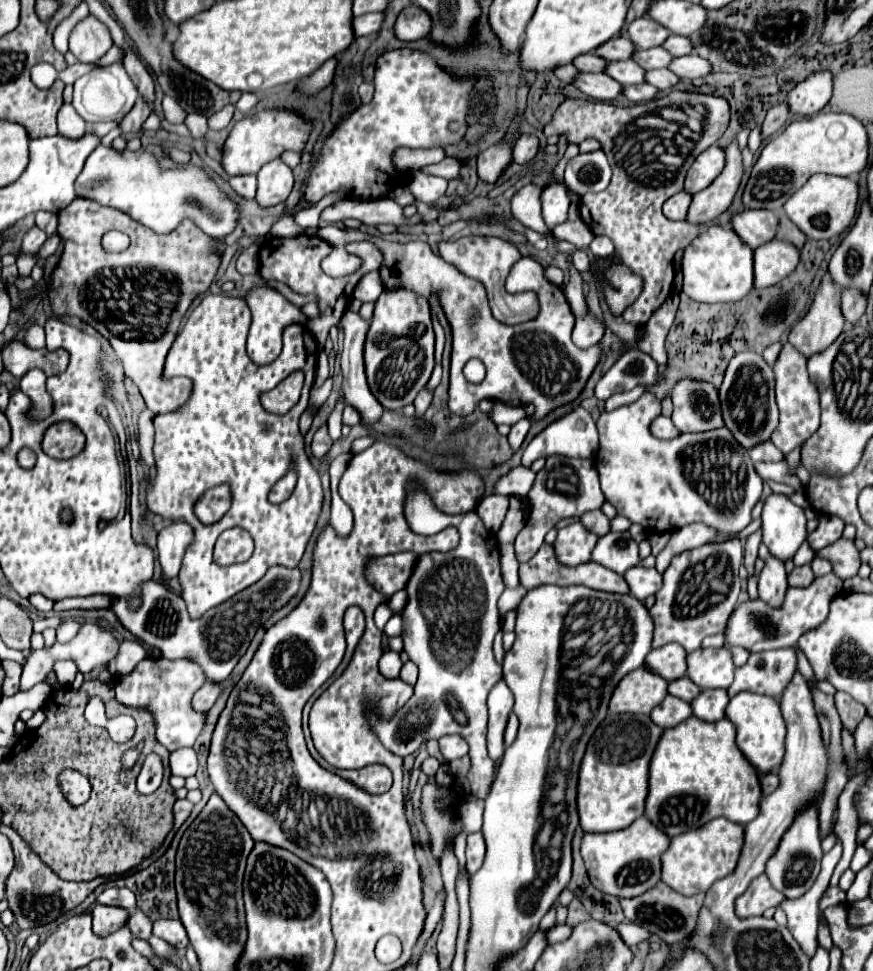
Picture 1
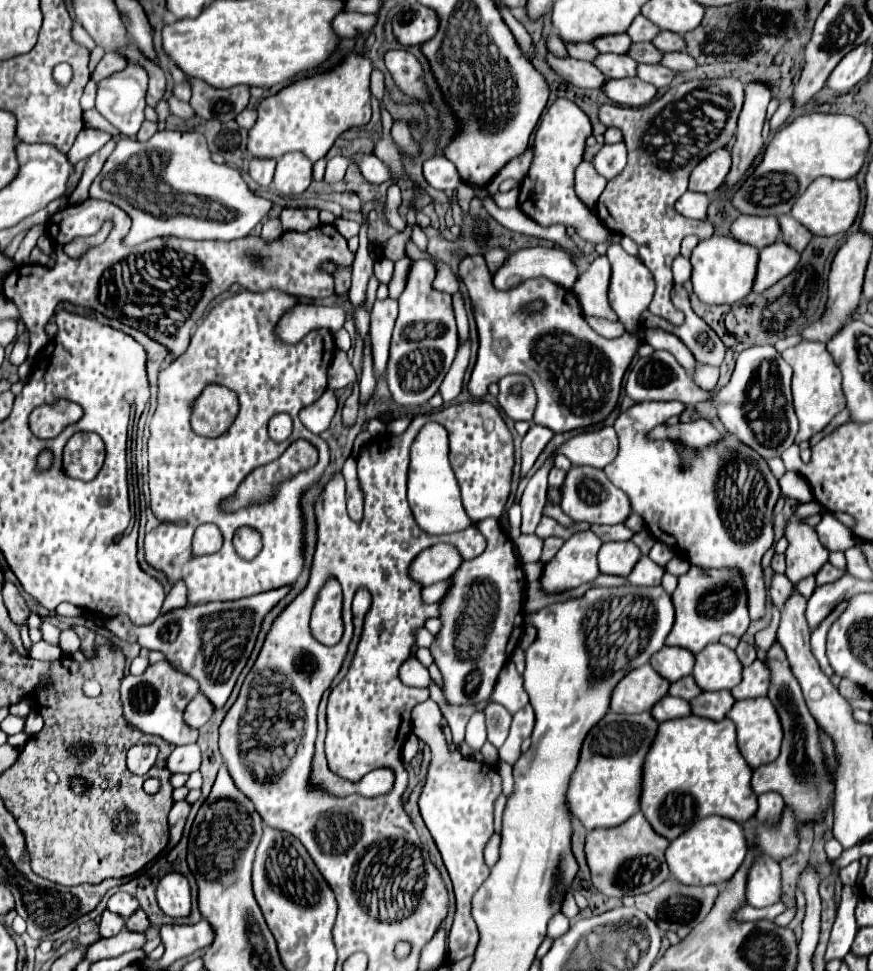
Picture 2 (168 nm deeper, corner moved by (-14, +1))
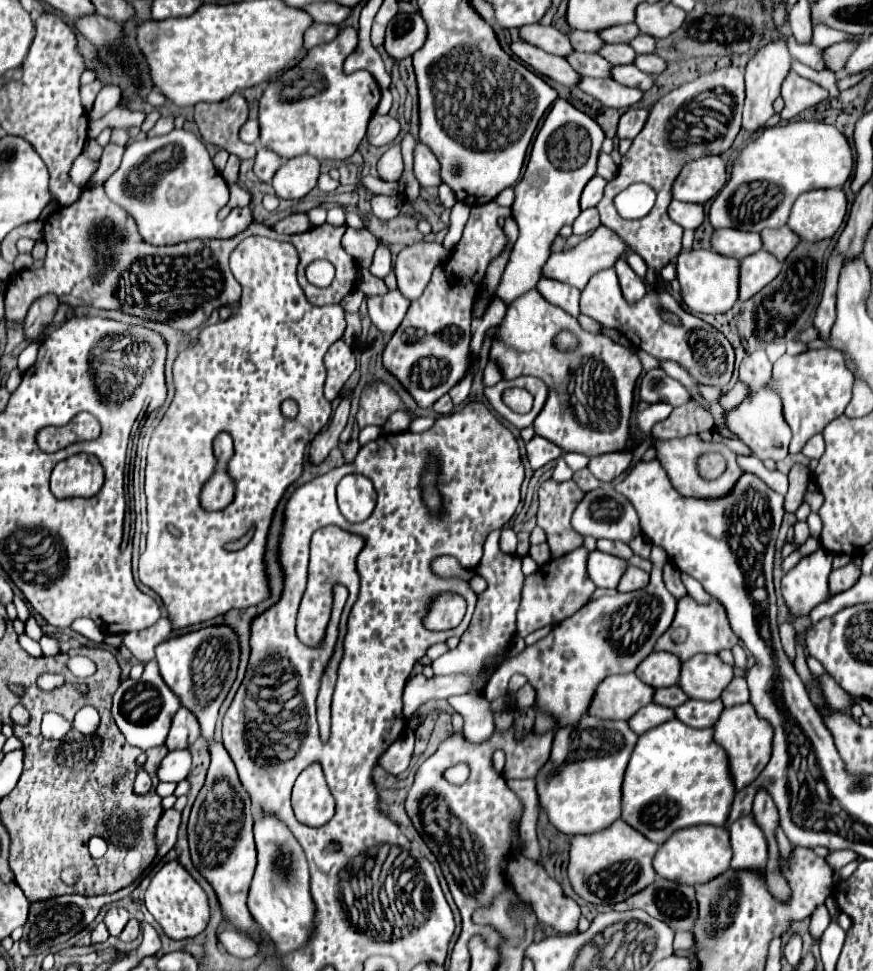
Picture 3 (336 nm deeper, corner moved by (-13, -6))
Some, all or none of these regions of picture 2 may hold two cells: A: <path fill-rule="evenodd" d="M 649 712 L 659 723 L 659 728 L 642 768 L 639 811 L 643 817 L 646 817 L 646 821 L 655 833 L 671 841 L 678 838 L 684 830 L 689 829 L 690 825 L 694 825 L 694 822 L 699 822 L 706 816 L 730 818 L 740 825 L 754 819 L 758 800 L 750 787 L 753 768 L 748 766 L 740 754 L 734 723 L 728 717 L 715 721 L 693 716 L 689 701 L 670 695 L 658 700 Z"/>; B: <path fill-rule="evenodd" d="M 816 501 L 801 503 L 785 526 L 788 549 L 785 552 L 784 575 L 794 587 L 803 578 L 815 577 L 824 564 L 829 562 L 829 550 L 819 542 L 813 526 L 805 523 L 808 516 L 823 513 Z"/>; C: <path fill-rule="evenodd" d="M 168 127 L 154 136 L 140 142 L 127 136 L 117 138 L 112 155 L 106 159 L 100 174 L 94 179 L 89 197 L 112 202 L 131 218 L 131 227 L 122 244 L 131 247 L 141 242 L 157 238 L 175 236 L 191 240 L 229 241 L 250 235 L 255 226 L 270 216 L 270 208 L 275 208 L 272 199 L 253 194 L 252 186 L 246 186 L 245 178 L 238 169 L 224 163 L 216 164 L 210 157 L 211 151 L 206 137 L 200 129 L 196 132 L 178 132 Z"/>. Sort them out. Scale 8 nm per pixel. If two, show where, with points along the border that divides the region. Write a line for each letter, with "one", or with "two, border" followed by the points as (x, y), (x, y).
A: two, border (691, 715), (670, 718), (659, 723)
B: one
C: one

